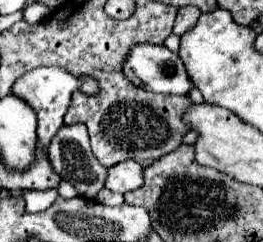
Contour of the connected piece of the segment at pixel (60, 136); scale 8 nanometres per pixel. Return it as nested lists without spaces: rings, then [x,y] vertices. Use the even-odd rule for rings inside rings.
[[[77,123],[77,125],[63,125],[61,131],[53,137],[51,145],[49,145],[49,151],[51,155],[57,155],[57,157],[49,157],[53,169],[61,175],[61,179],[69,181],[77,193],[81,197],[87,197],[87,199],[93,199],[101,189],[103,189],[103,183],[105,183],[105,177],[107,177],[107,169],[93,157],[91,153],[91,147],[89,147],[89,135],[85,131],[85,123]]]

